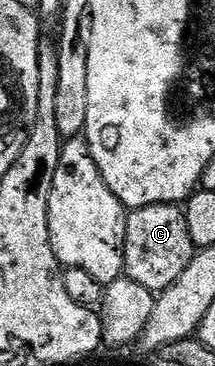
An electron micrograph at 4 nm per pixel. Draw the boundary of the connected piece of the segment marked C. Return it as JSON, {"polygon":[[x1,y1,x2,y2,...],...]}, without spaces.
{"polygon":[[152,203,152,211,138,207,127,216,126,242,122,250,124,266,136,282,159,293,191,265,198,248,190,237,190,225,186,221,186,210,183,206]]}

